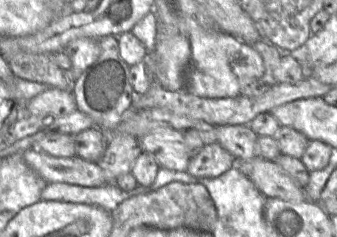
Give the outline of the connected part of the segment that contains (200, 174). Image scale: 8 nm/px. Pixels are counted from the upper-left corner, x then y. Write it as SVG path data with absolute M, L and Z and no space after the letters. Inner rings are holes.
M217 142L205 145L198 155L190 159L187 172L197 178L216 178L231 169L235 158Z

